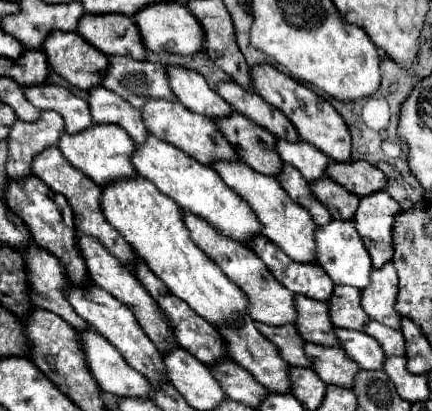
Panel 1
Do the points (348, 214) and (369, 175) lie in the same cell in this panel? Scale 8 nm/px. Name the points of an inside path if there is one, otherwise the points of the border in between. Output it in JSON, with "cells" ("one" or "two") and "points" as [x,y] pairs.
{"cells":"two","points":[[326,176],[330,177],[330,179],[333,179],[336,183],[342,185],[342,187],[350,191],[350,193],[357,195],[360,199]]}

